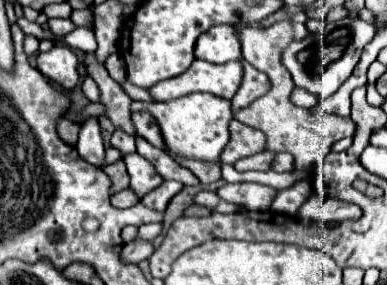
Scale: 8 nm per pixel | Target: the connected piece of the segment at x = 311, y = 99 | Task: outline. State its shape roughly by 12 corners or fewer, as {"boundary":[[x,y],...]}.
{"boundary":[[294,88],[290,102],[300,108],[314,108],[318,96]]}

